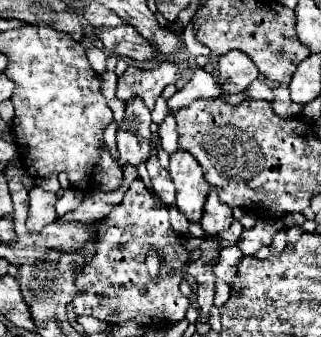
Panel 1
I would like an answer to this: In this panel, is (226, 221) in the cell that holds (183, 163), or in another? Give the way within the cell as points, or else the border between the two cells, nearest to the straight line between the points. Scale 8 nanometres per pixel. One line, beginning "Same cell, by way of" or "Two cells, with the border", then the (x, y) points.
Two cells, with the border (200, 223), (203, 217), (203, 208), (206, 204), (206, 199), (211, 188)

